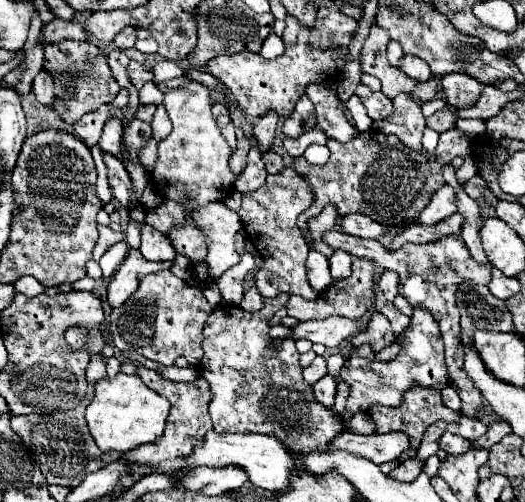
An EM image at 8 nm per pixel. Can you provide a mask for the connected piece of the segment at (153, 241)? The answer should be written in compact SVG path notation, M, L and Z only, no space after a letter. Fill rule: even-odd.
M149 224L141 228L141 248L139 250L147 260L173 260L177 254L171 242L167 242L167 236Z

